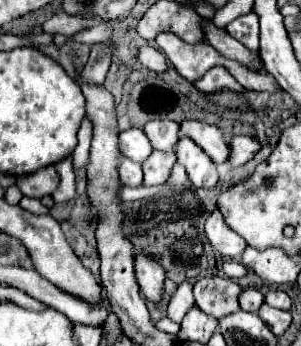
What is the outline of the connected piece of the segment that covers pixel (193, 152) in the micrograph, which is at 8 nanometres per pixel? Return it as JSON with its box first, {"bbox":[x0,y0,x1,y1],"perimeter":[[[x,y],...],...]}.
{"bbox":[176,137,218,187],"perimeter":[[[180,137],[176,147],[176,161],[186,169],[194,187],[214,187],[218,181],[216,165],[208,159],[208,155],[188,137]]]}

